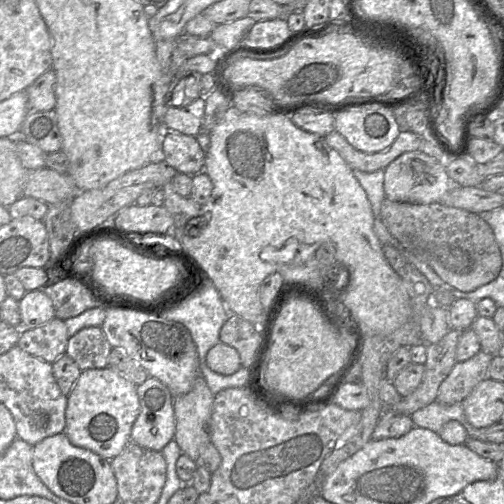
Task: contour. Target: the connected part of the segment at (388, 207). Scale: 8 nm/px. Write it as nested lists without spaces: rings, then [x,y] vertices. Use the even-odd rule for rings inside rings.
[[[384,199],[380,215],[404,250],[429,265],[444,283],[461,292],[474,291],[496,279],[502,256],[492,228],[479,214],[440,202],[412,204]]]

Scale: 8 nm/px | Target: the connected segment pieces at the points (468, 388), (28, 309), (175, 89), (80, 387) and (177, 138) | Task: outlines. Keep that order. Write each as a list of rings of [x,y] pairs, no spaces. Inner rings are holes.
[[[480,351],[469,360],[457,362],[438,389],[435,402],[444,405],[462,403],[486,377],[493,356]]]
[[[43,289],[27,291],[19,300],[20,335],[23,331],[41,326],[55,317],[52,300]]]
[[[179,70],[173,77],[165,97],[167,107],[185,107],[200,97],[202,74]]]
[[[110,366],[81,371],[67,396],[64,433],[78,447],[111,460],[130,442],[134,421],[140,413],[140,403],[134,384]]]
[[[165,129],[159,157],[179,173],[195,175],[204,170],[205,153],[195,136]]]

